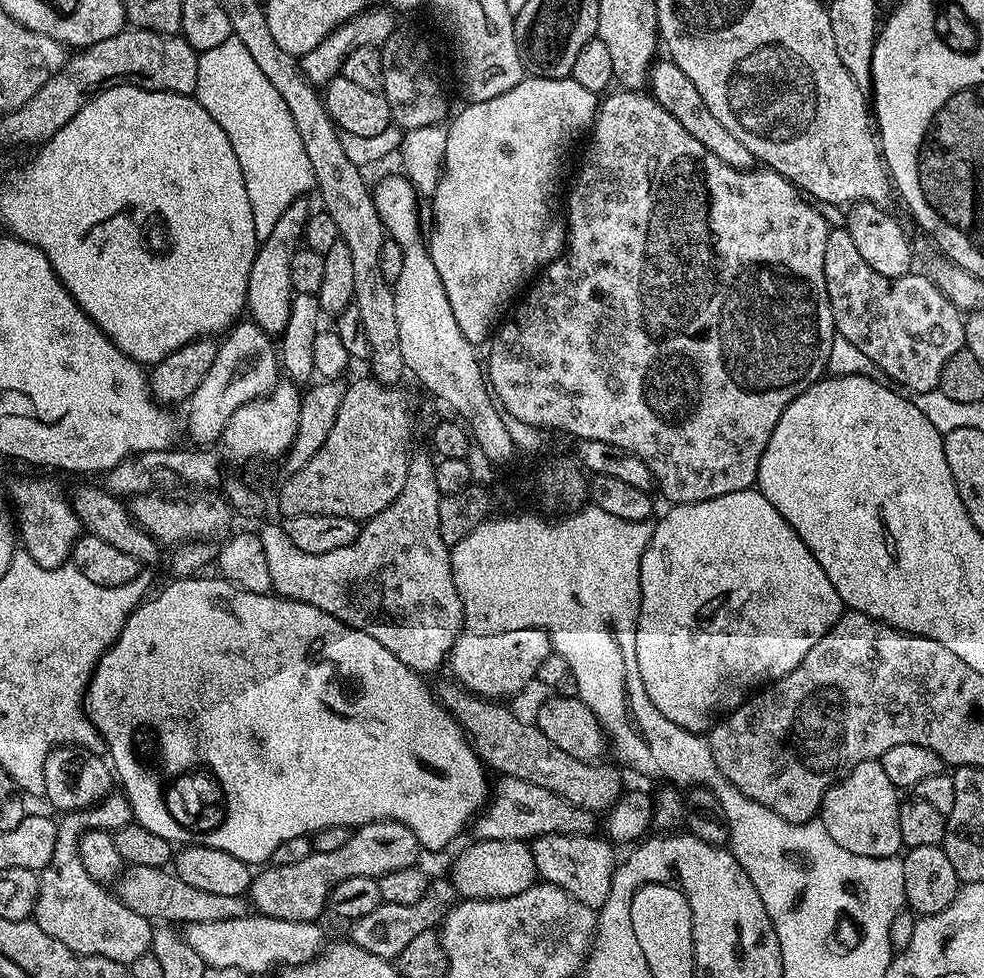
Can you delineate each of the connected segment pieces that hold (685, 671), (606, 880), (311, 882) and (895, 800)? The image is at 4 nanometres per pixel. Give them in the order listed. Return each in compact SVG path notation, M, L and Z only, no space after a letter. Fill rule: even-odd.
M755 487L693 504L677 504L669 509L660 521L655 521L652 537L640 559L640 617L636 620L638 674L642 674L642 686L646 686L650 702L654 702L654 706L658 706L670 722L678 722L678 726L686 730L704 734L711 729L717 714L733 712L749 694L790 674L790 670L794 670L794 666L798 666L798 662L814 650L814 642L818 642L818 638L825 636L840 621L846 609L842 598L838 598L838 590L834 590L830 578L826 578L826 570L818 566L806 542L798 538L790 522L786 522L786 518L782 518L782 514L778 514L778 510L774 510L774 506L770 506L770 502Z
M546 834L531 841L536 875L543 883L553 884L566 894L578 898L582 906L599 910L610 898L612 875L618 867L617 857L612 857L613 845L599 835L571 836L570 834Z
M375 820L372 824L361 824L338 850L330 853L312 851L300 862L261 867L252 877L250 904L262 916L290 922L316 922L323 912L325 914L329 907L328 896L340 882L358 875L379 878L390 874L390 870L413 867L419 861L421 851L414 830L402 822Z
M867 760L858 762L850 774L826 790L820 803L818 819L826 826L826 834L830 834L830 838L834 838L842 850L850 850L850 854L866 858L900 856L904 848L902 830L898 830L901 803L901 793L894 782L890 782L886 770L882 770L880 761Z

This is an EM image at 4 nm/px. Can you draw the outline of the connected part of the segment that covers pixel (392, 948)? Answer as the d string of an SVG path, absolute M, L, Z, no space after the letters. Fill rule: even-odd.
M433 879L428 885L428 893L422 898L418 898L418 902L414 902L410 906L380 903L370 914L351 921L351 943L357 944L362 950L380 956L384 960L395 961L396 956L402 954L402 950L406 950L406 946L410 946L410 941L418 938L418 934L433 931L447 916L457 900L458 893L456 887L452 885L451 879Z

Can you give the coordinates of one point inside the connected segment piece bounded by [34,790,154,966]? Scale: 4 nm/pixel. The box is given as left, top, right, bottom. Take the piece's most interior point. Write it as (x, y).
(71, 906)

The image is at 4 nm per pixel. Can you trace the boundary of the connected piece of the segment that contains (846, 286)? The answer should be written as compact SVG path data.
M833 227L828 233L824 254L824 277L837 333L858 346L881 373L885 372L889 376L887 379L893 385L901 389L909 388L904 390L912 394L939 389L942 366L946 366L946 362L950 362L954 353L964 347L965 321L960 309L955 308L940 293L938 286L934 286L927 275L916 275L899 276L893 280L886 278L878 274L878 270L871 268L862 258L862 254L858 254L858 246L854 246L847 227Z

